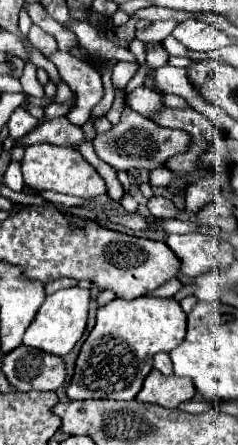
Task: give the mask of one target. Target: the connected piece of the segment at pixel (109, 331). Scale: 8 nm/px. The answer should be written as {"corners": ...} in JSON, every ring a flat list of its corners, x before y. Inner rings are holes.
{"corners":[[116,297,108,305,100,307,96,313,96,327,82,345,82,351,76,359,76,371,68,387,70,399,134,399,140,391,146,375,152,369,152,357,160,351,170,353,182,343,186,335,186,313,174,297,138,297,138,299,120,299]]}

